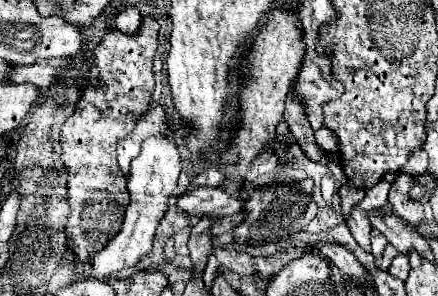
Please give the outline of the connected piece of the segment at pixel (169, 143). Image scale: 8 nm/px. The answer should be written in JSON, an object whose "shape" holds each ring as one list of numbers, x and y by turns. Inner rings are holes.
{"shape":[[172,132,166,138,150,136,142,142,140,156,132,160,130,180,126,186,128,194,130,194,130,204,126,208,122,228,104,246,104,250,92,258,92,278,108,280,118,270,124,270,124,268,140,262,140,258,152,250,154,230,168,208,168,200,172,198,172,190,176,188,180,170,182,170,182,158,180,158,180,150,178,150,176,142,172,140]]}

